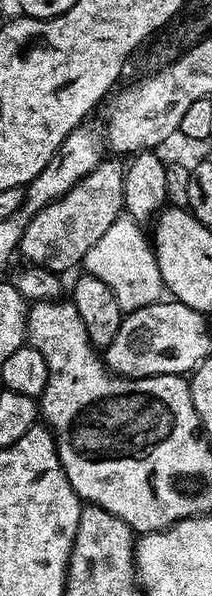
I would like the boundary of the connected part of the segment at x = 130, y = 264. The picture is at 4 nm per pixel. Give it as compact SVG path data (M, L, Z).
M121 214L112 221L111 227L106 230L104 237L88 249L82 258L81 266L85 274L100 277L112 293L116 293L116 301L123 313L144 309L144 305L152 305L163 298L162 274L160 265L154 256L151 240L142 232L143 224L128 214Z

